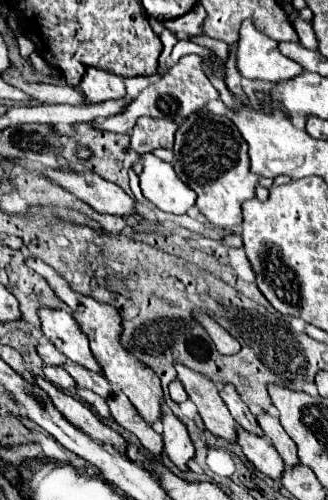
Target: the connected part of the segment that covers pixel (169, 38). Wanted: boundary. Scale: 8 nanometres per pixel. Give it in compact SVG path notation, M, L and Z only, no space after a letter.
M163 28L163 32L159 34L159 38L161 38L161 42L163 42L163 52L161 52L161 58L159 58L159 62L161 62L161 66L169 66L169 54L171 54L171 48L177 44L177 34L173 32L173 30L169 30L169 28Z

